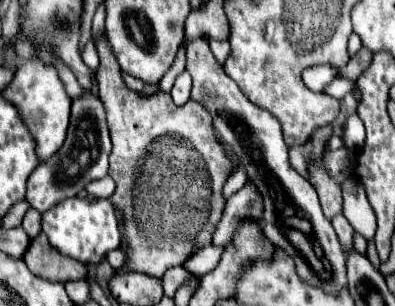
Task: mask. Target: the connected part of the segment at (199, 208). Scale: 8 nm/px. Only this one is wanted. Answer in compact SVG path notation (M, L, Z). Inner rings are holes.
M104 34L96 40L96 50L100 56L96 78L112 138L110 176L116 182L116 192L110 196L110 202L114 208L120 208L124 212L124 228L130 242L128 248L124 248L124 252L128 254L128 264L124 270L162 278L166 270L180 266L190 254L212 242L212 234L224 210L222 186L228 180L230 160L216 142L212 134L212 118L208 110L200 106L200 102L190 100L186 106L176 106L172 102L172 96L166 92L150 98L140 96L124 84L122 70Z

